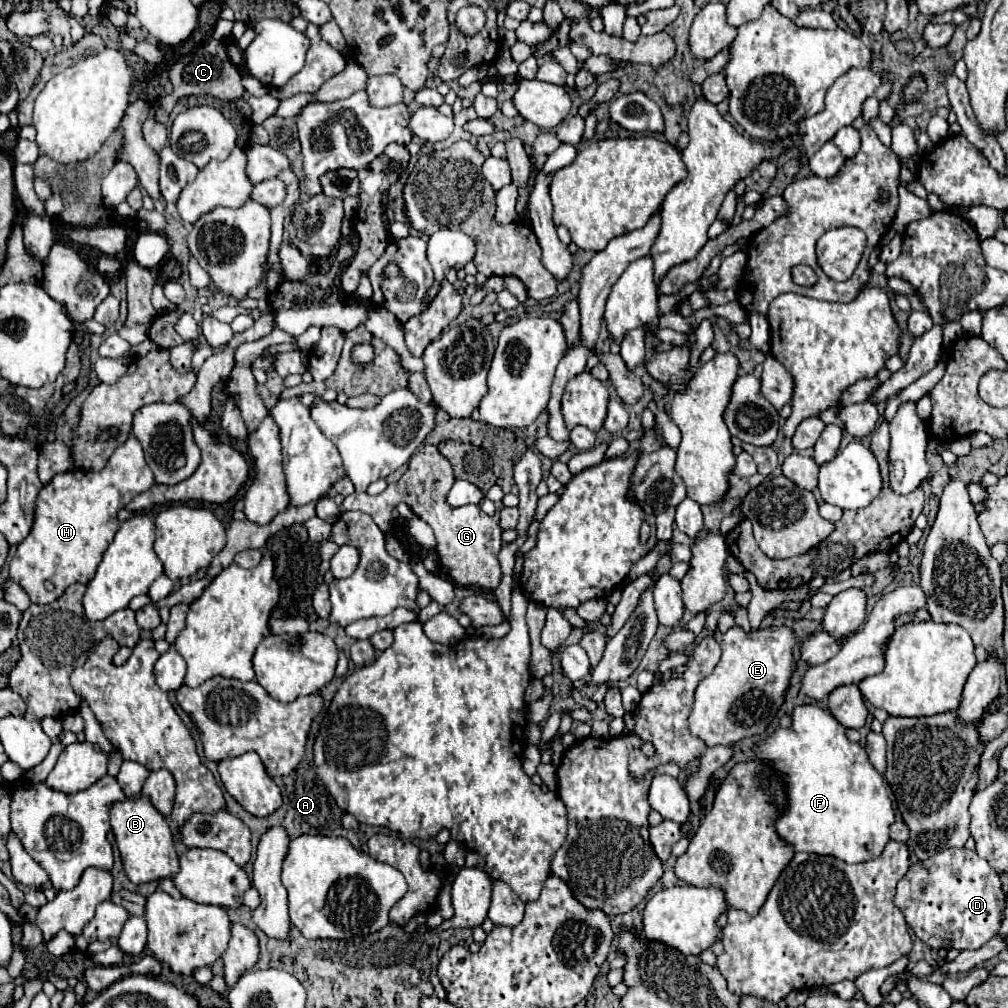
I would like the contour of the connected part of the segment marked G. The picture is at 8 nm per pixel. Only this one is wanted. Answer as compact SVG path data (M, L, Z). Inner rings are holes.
M422 445L416 455L410 459L408 471L400 477L398 483L388 485L388 489L376 497L368 493L352 493L344 499L340 505L340 511L364 511L372 515L376 525L385 533L394 525L392 509L398 503L406 503L420 519L424 519L436 535L436 551L440 555L440 565L450 573L450 577L458 585L468 587L482 587L486 591L494 591L502 579L498 553L502 549L502 529L498 521L484 511L480 511L478 505L464 505L458 509L450 509L446 503L446 495L454 483L452 467L446 457L438 453L434 445Z

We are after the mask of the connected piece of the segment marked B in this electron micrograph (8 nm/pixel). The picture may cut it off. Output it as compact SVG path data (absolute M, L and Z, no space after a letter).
M140 795L136 799L116 801L110 807L110 825L122 855L122 865L132 883L148 883L170 877L178 871L178 855L174 849L172 831L166 819L154 809L148 797Z

